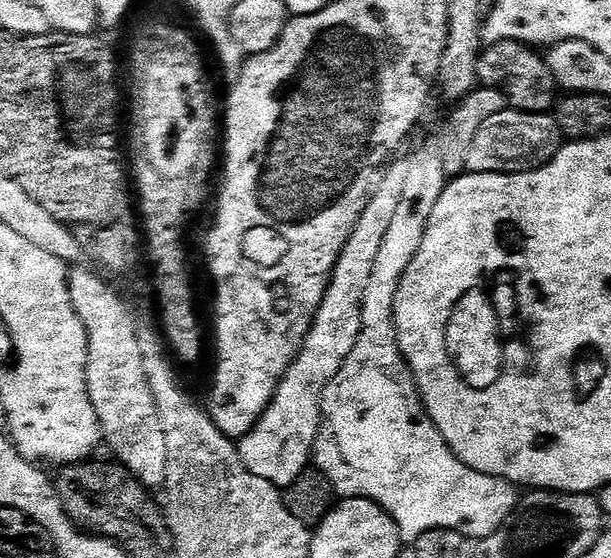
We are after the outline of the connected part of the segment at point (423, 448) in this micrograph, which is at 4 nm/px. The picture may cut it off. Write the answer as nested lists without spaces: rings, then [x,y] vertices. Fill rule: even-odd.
[[[438,145],[421,147],[412,158],[409,158],[407,167],[409,168],[409,180],[405,180],[405,196],[397,208],[397,216],[393,216],[393,224],[389,224],[389,232],[385,234],[385,244],[381,244],[381,252],[377,252],[377,260],[373,260],[373,276],[369,276],[369,288],[365,288],[363,327],[357,336],[357,344],[353,348],[353,352],[349,352],[347,363],[341,368],[341,372],[337,372],[337,376],[333,376],[331,383],[323,389],[323,417],[319,420],[313,462],[318,469],[322,470],[323,475],[329,479],[334,493],[340,499],[368,498],[376,502],[381,508],[385,508],[385,512],[389,512],[391,519],[399,525],[399,536],[404,540],[417,539],[430,530],[455,530],[467,540],[484,538],[490,534],[497,533],[507,523],[507,519],[511,517],[512,512],[515,511],[517,505],[516,487],[512,483],[506,482],[504,478],[485,476],[481,472],[469,468],[461,460],[457,460],[457,456],[449,448],[449,444],[443,439],[441,432],[433,424],[433,420],[427,415],[427,409],[423,407],[423,399],[419,396],[419,387],[416,386],[415,377],[411,375],[411,369],[408,368],[406,360],[403,359],[403,353],[399,351],[397,336],[395,335],[395,297],[397,296],[397,288],[401,284],[403,273],[407,271],[409,264],[413,264],[413,256],[417,256],[417,252],[421,248],[421,240],[427,231],[427,221],[431,219],[433,208],[437,204],[437,200],[441,200],[443,189],[447,187],[449,181],[449,175],[445,172],[445,164],[443,163],[443,152]]]

